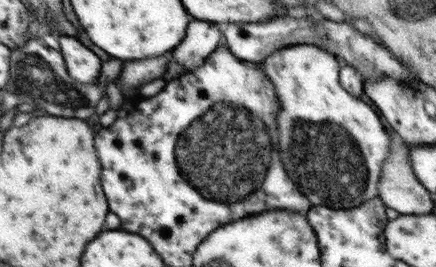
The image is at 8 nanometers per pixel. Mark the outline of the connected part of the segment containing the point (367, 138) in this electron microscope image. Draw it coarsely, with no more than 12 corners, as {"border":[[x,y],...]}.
{"border":[[291,44],[261,67],[281,103],[283,164],[315,206],[379,197],[392,138],[341,86]]}

